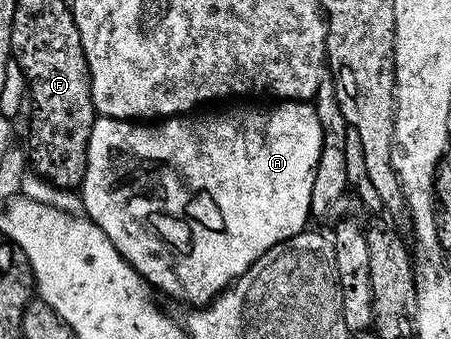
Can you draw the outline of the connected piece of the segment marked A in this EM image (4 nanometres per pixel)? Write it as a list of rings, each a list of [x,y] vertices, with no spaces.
[[[281,101],[270,105],[273,105],[270,109],[225,109],[222,113],[197,111],[192,115],[166,117],[156,123],[138,123],[133,119],[102,116],[93,122],[87,147],[87,171],[79,186],[81,201],[85,204],[84,216],[104,231],[107,239],[111,239],[111,243],[123,254],[125,262],[141,278],[147,279],[150,286],[158,285],[167,296],[190,301],[188,304],[193,307],[200,306],[206,300],[205,292],[209,292],[209,295],[220,293],[245,274],[255,259],[259,259],[259,255],[308,226],[305,224],[311,221],[311,183],[315,183],[315,167],[319,163],[321,150],[319,115],[307,101]]]

